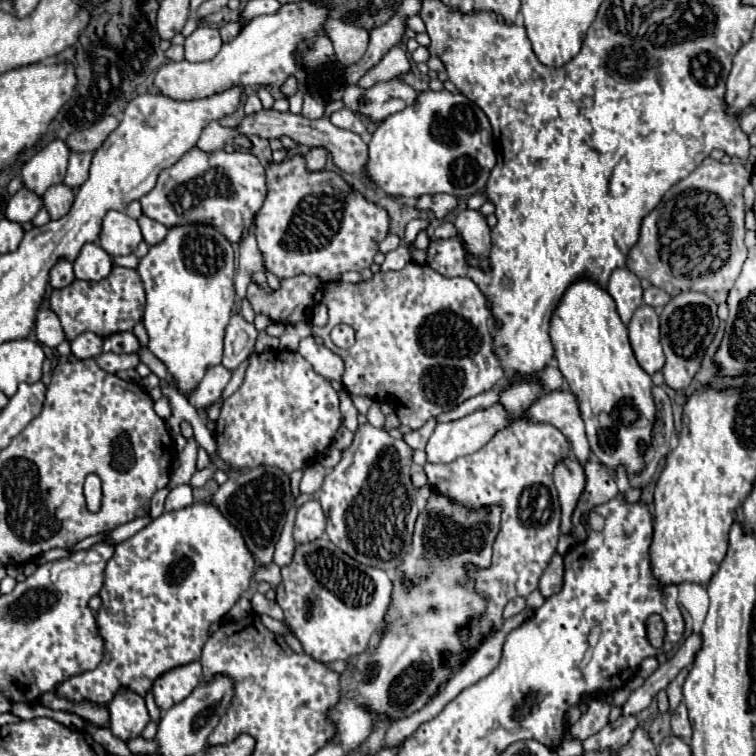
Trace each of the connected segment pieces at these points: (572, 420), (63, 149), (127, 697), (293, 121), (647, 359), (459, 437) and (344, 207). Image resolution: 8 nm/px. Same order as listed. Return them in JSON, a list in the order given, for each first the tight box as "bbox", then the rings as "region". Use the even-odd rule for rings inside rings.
[{"bbox":[527,392,591,464],"region":[[[545,392],[541,394],[531,408],[527,410],[527,416],[535,422],[549,422],[555,428],[559,428],[571,442],[571,452],[577,458],[579,464],[587,464],[591,458],[589,442],[585,438],[585,426],[579,416],[577,400],[571,392]]]},{"bbox":[21,138,71,194],"region":[[[57,138],[51,144],[47,144],[21,168],[25,186],[37,194],[43,194],[49,186],[63,182],[69,156],[71,156],[71,150],[65,144],[65,140]]]},{"bbox":[107,692,149,742],"region":[[[119,692],[107,706],[109,730],[123,742],[141,736],[149,722],[145,700],[133,692]]]},{"bbox":[235,100,367,176],"region":[[[342,100],[332,101],[326,105],[325,116],[321,120],[307,120],[303,118],[301,114],[295,116],[291,112],[275,112],[275,110],[261,110],[257,114],[251,114],[251,116],[245,116],[243,120],[243,126],[235,130],[235,134],[245,134],[245,136],[251,136],[251,134],[257,134],[261,138],[267,138],[267,140],[273,140],[273,138],[281,138],[281,136],[289,136],[293,138],[295,142],[299,144],[307,144],[307,146],[323,146],[329,156],[333,158],[333,164],[341,170],[341,172],[355,172],[355,174],[361,174],[363,176],[363,162],[367,160],[367,146],[365,142],[361,140],[361,136],[349,132],[349,130],[343,130],[343,128],[337,128],[329,122],[329,113],[338,111],[344,108]]]},{"bbox":[629,304,665,376],"region":[[[641,304],[629,322],[629,340],[641,368],[653,376],[665,366],[663,348],[659,342],[659,314],[653,306]]]},{"bbox":[425,404,509,464],"region":[[[493,404],[491,408],[485,408],[485,410],[477,410],[475,414],[469,414],[461,420],[455,420],[455,422],[447,422],[447,424],[437,424],[429,442],[427,442],[427,448],[425,448],[425,454],[427,454],[427,462],[433,462],[433,464],[451,464],[453,460],[457,460],[459,456],[467,456],[467,454],[473,454],[477,452],[479,448],[483,448],[489,438],[503,426],[509,424],[509,412],[501,406],[501,404]]]},{"bbox":[255,156,389,282],"region":[[[303,156],[289,162],[267,166],[267,198],[255,216],[255,238],[263,256],[265,270],[277,278],[293,278],[297,274],[317,276],[321,282],[339,280],[347,270],[361,272],[373,264],[377,244],[387,236],[389,216],[383,208],[369,204],[359,192],[353,192],[347,182],[335,172],[307,172]]]}]

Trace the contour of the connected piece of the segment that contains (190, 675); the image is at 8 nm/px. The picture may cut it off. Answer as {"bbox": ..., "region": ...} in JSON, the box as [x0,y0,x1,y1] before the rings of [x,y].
{"bbox":[153,662,201,712],"region":[[[191,662],[169,670],[153,684],[153,696],[161,712],[167,712],[173,704],[183,702],[201,680],[201,664]]]}

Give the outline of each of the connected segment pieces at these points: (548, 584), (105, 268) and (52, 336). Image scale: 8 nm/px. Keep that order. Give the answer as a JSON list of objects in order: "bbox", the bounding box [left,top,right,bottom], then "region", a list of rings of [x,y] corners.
[{"bbox":[539,554,563,598],"region":[[[555,554],[539,580],[539,590],[545,598],[549,598],[561,590],[561,584],[563,584],[563,558],[561,554]]]},{"bbox":[73,242,113,282],"region":[[[91,242],[81,248],[81,254],[75,260],[73,270],[75,270],[75,278],[79,280],[99,282],[111,274],[113,258],[97,242]]]},{"bbox":[35,308,65,348],"region":[[[49,308],[39,310],[35,336],[41,344],[45,344],[49,348],[57,348],[65,340],[65,332],[63,332],[61,322],[57,320],[57,314],[53,310],[49,310]]]}]

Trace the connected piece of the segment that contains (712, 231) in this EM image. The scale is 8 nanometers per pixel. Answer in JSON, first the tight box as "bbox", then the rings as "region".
{"bbox":[627,158,749,304],"region":[[[705,158],[645,216],[639,242],[629,252],[627,268],[671,296],[693,290],[705,292],[717,304],[725,302],[747,256],[743,244],[743,186],[749,176],[741,164],[721,164]]]}

